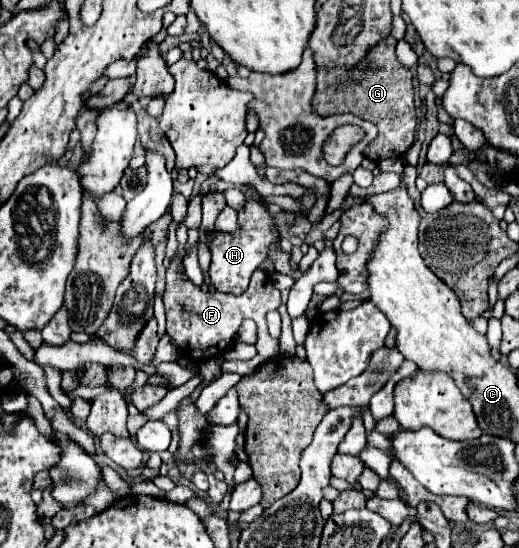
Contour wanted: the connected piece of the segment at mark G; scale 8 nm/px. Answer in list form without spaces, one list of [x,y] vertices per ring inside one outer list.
[[[388,35],[380,39],[374,49],[366,53],[366,59],[358,67],[318,67],[318,87],[314,95],[314,111],[322,117],[334,113],[352,113],[356,117],[372,121],[380,135],[366,149],[366,157],[372,161],[402,157],[404,151],[414,143],[416,135],[416,109],[414,109],[414,89],[412,73],[402,67],[396,59],[396,39]]]

